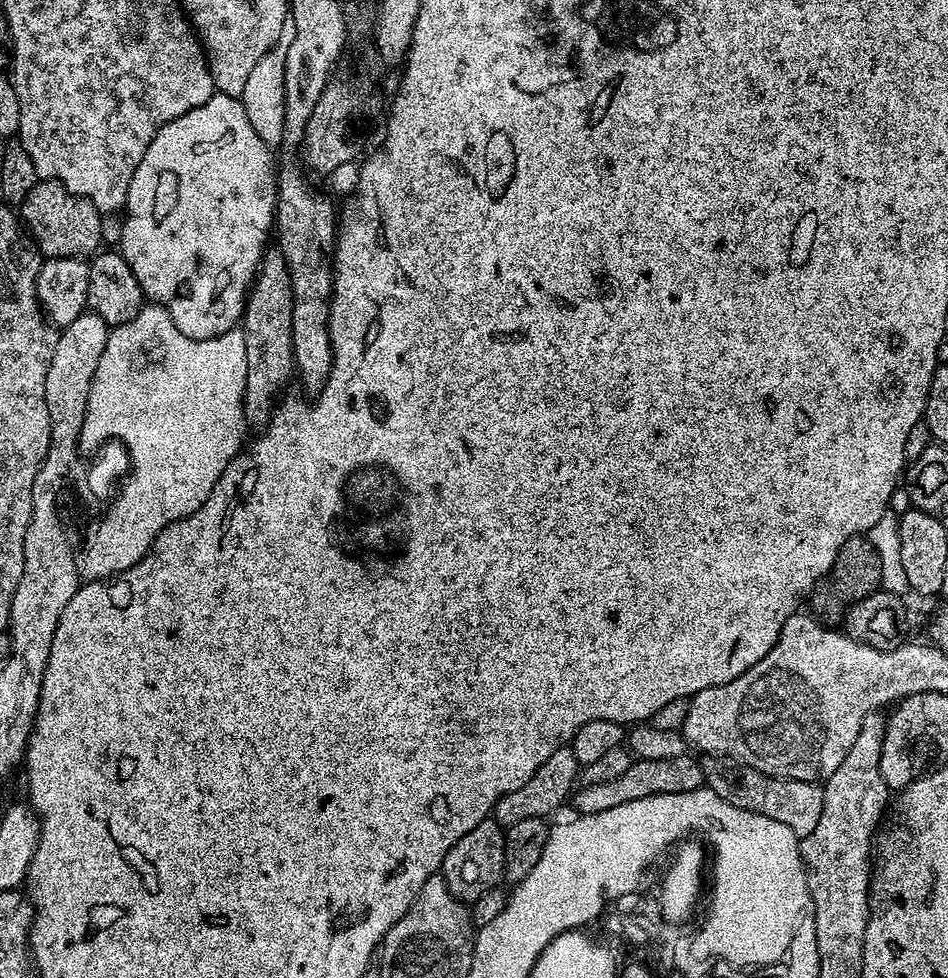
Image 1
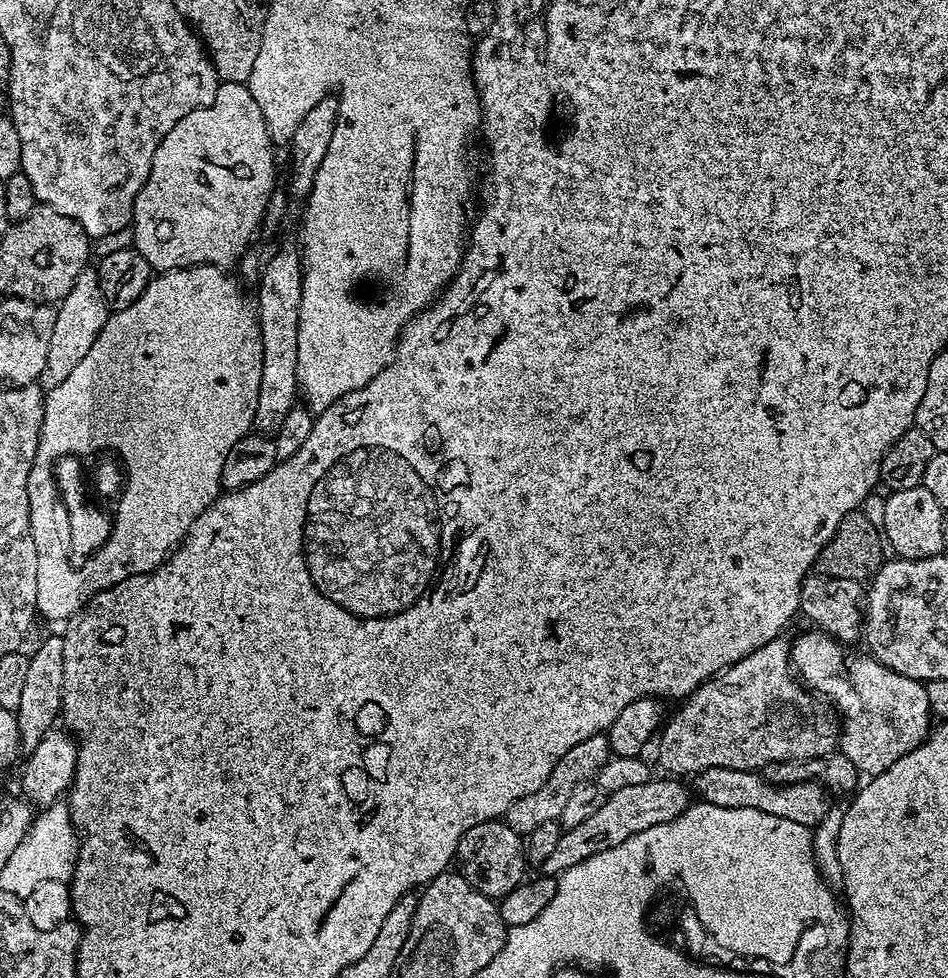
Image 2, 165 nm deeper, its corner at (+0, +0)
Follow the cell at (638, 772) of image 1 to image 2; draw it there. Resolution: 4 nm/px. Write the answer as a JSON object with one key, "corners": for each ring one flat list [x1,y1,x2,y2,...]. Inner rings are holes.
{"corners":[[708,767,697,772,692,778,692,790,705,804,726,809,760,809,763,813,777,815,811,829,824,820,832,807,829,793,816,781,774,784,757,771,731,770,729,767]]}

